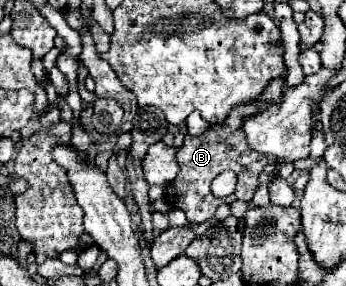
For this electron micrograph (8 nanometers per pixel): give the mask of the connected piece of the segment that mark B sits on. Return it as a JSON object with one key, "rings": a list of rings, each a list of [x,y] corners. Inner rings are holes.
{"rings":[[[279,76],[277,80],[269,82],[269,86],[261,92],[261,96],[255,102],[241,104],[239,108],[233,108],[231,116],[223,124],[211,124],[209,130],[201,136],[185,136],[183,146],[177,150],[177,162],[179,162],[181,170],[179,170],[177,178],[171,184],[167,184],[165,196],[173,208],[181,208],[187,214],[189,224],[201,224],[201,222],[213,218],[221,204],[231,204],[233,200],[249,202],[253,198],[253,194],[259,186],[259,174],[263,172],[263,168],[267,164],[275,162],[275,158],[261,156],[259,152],[249,148],[245,132],[243,132],[243,122],[245,122],[245,118],[259,114],[263,104],[279,104],[281,94],[283,94],[283,86],[285,86],[285,76]],[[223,170],[233,170],[237,174],[239,182],[237,182],[237,188],[231,196],[215,198],[211,194],[211,182]]]}

